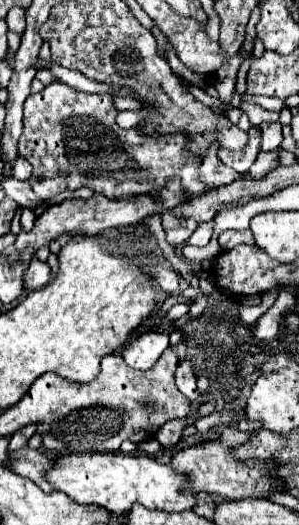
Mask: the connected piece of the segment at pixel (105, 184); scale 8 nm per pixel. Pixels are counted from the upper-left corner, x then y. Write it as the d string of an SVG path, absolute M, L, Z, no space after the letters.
M53 82L39 94L29 94L23 104L23 134L17 142L17 152L33 166L29 184L37 196L57 196L65 190L87 186L107 198L125 198L133 192L149 192L161 188L167 178L179 176L191 196L201 196L207 188L199 182L199 162L185 150L189 138L185 134L169 136L141 136L135 128L121 130L115 122L117 110L109 94L85 94L75 88Z

